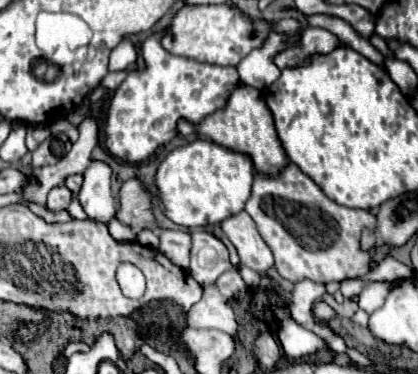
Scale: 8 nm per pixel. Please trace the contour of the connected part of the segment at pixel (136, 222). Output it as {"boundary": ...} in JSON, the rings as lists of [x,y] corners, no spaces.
{"boundary":[[[135,178],[127,180],[121,186],[117,220],[133,228],[151,228],[151,230],[157,228],[157,224],[153,222],[153,214],[151,214],[151,198],[145,192],[143,184]]]}

